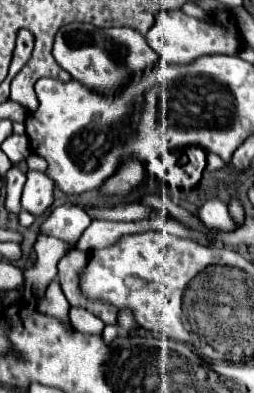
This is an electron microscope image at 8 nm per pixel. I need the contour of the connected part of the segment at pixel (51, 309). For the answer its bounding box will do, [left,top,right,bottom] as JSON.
[38,279,72,327]

